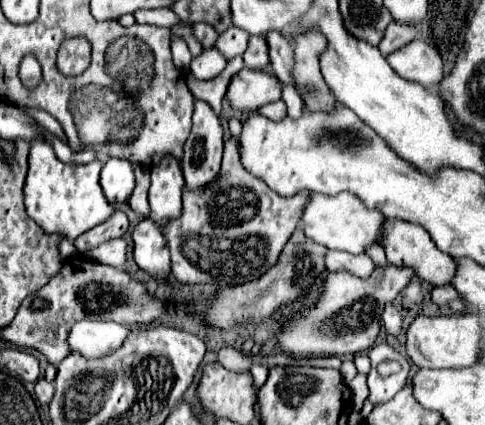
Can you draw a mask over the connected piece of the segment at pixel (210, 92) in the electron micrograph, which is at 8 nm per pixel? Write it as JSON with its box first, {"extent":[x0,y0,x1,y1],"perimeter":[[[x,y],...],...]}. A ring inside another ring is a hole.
{"extent":[187,56,243,114],"perimeter":[[[237,56],[237,58],[231,58],[227,68],[219,74],[217,80],[209,80],[209,82],[201,82],[201,80],[195,80],[193,76],[187,76],[187,86],[191,88],[191,94],[195,96],[195,100],[203,100],[207,102],[215,114],[221,112],[221,104],[223,104],[223,98],[227,94],[227,88],[229,88],[229,82],[231,78],[243,68],[243,58]]]}

